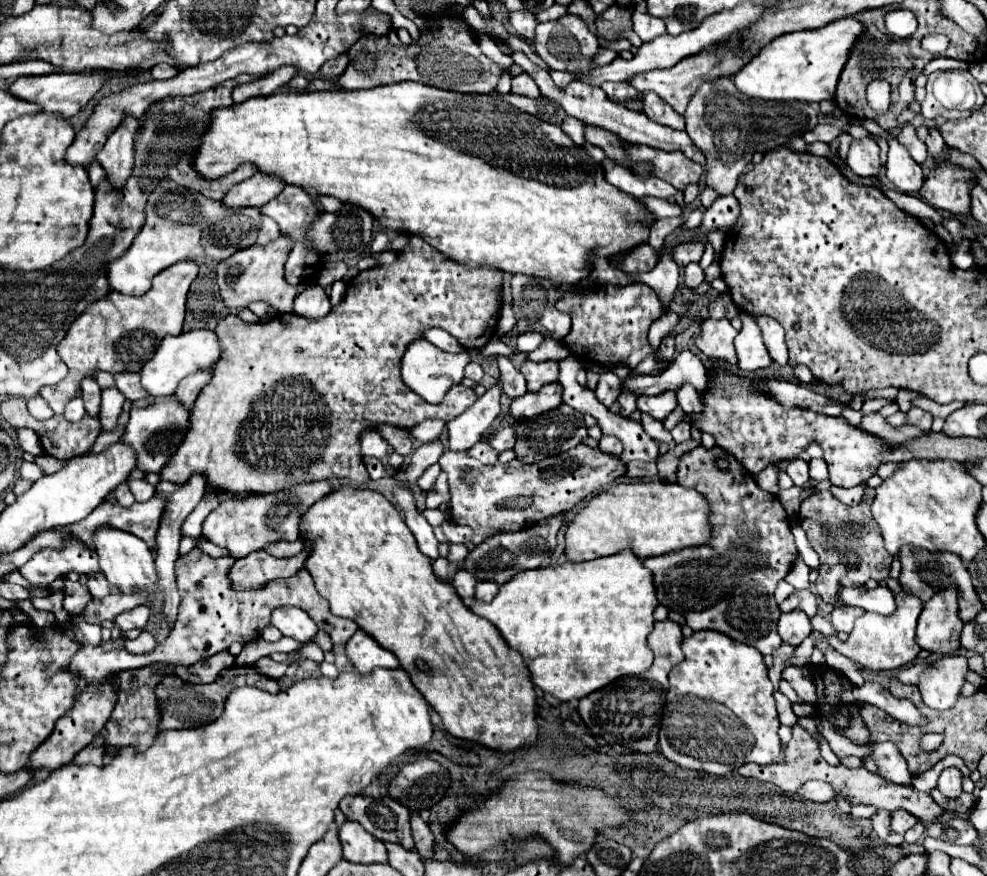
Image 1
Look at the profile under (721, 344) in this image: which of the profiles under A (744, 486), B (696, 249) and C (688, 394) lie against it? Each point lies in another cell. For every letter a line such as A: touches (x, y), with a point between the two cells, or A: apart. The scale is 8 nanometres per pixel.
A: apart
B: apart
C: apart

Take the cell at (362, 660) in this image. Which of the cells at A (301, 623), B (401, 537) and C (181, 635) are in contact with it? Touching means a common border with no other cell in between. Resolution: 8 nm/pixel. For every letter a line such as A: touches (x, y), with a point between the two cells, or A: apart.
A: apart
B: touches (380, 645)
C: touches (351, 636)

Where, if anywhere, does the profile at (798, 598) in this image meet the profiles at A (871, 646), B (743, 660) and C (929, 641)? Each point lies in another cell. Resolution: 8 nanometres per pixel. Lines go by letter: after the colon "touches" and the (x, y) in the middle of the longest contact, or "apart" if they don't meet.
A: apart
B: apart
C: apart

